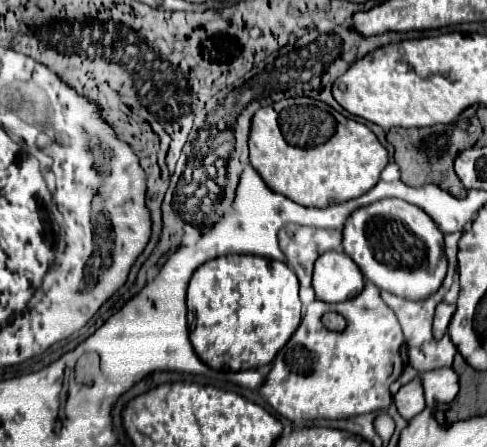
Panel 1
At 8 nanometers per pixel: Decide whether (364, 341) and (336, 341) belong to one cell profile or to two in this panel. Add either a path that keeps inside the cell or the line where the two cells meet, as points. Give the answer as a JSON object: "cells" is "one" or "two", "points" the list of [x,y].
{"cells":"one","points":[[350,348]]}

